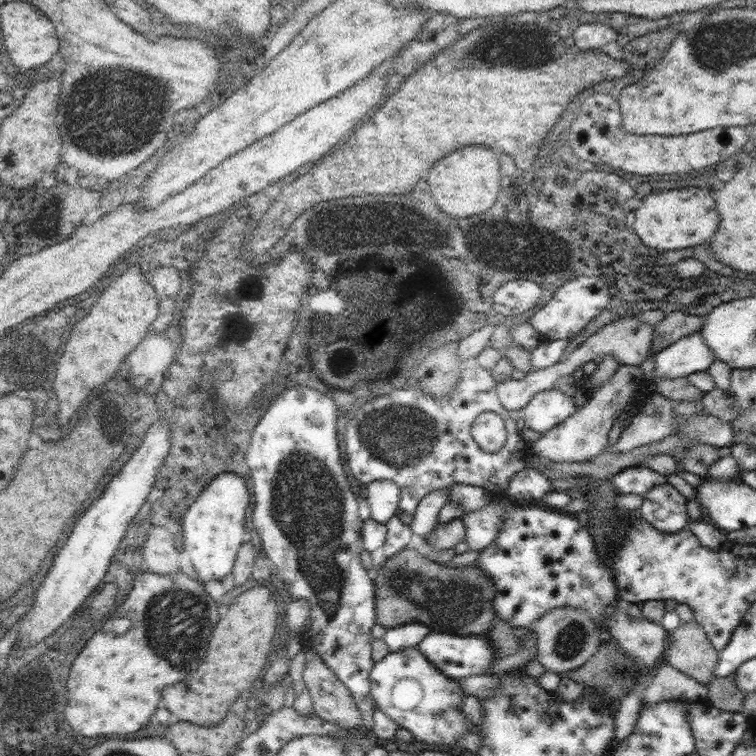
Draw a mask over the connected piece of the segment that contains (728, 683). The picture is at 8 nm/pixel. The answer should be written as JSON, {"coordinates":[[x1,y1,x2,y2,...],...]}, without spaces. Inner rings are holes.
{"coordinates":[[736,673,725,677,716,677,708,684,706,696,711,705,724,711,741,711,744,693,736,685]]}

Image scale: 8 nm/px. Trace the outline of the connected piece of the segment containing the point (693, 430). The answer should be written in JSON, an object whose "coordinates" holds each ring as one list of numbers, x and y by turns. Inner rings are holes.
{"coordinates":[[710,414,697,417,692,421,680,424,678,433,686,433,690,437,696,437,698,442,708,443,719,447,731,445,736,447,736,435,730,423,724,423]]}

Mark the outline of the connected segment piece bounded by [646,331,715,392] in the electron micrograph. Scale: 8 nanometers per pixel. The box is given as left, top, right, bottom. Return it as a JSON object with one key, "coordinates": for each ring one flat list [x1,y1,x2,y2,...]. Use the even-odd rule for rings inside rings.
{"coordinates":[[701,331,686,335,654,354,655,376,648,380,646,387,652,392,660,377,678,378,706,371,714,359,714,351,704,341]]}

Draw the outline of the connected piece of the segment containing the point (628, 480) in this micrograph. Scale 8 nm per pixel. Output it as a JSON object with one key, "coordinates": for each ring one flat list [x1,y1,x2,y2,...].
{"coordinates":[[642,464,621,470,610,481,620,494,639,494,642,497,654,486,668,482,667,476,662,476]]}

